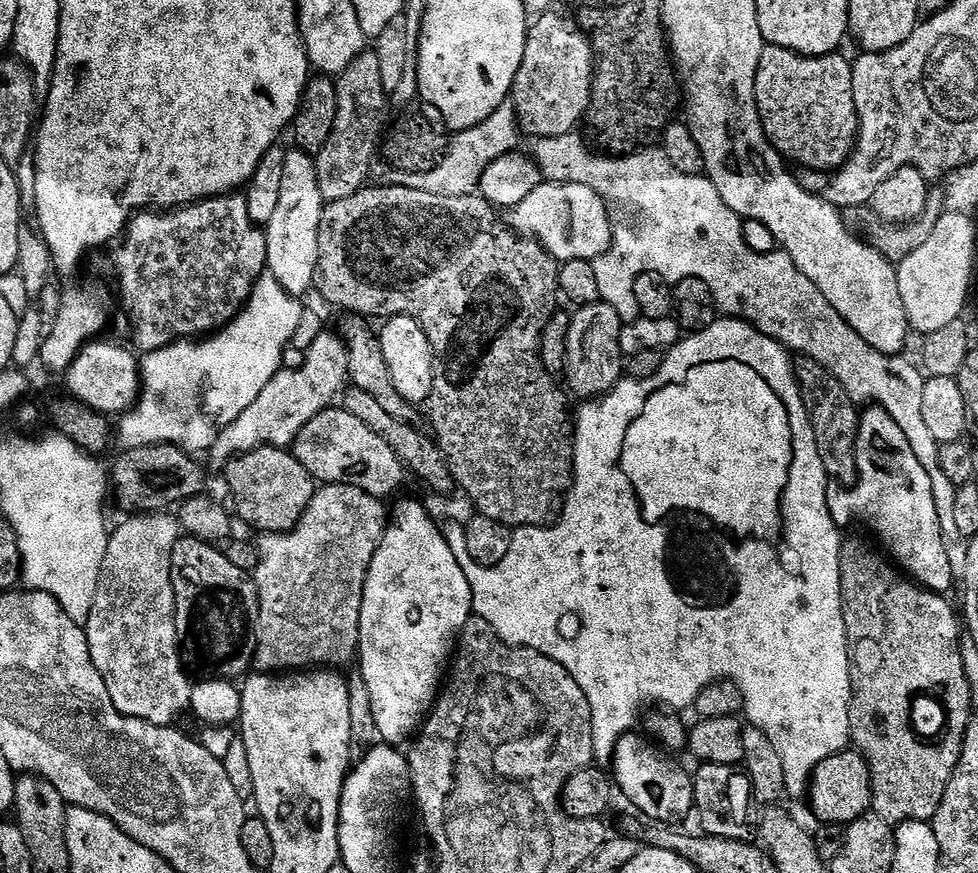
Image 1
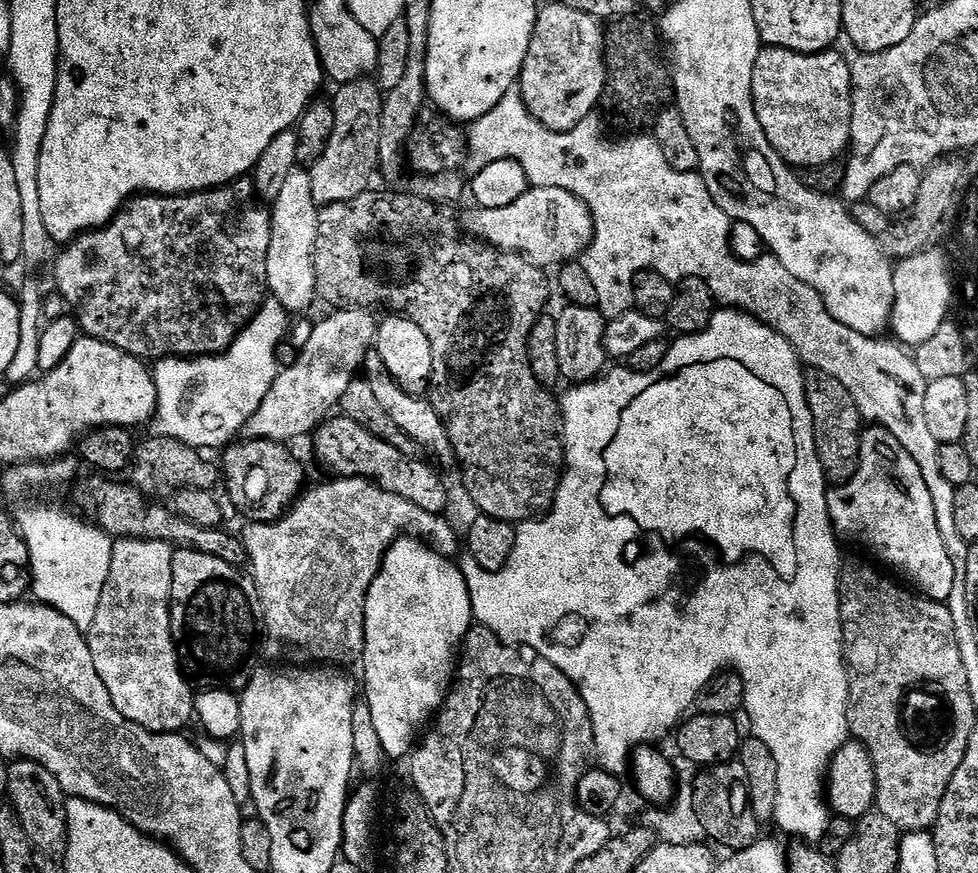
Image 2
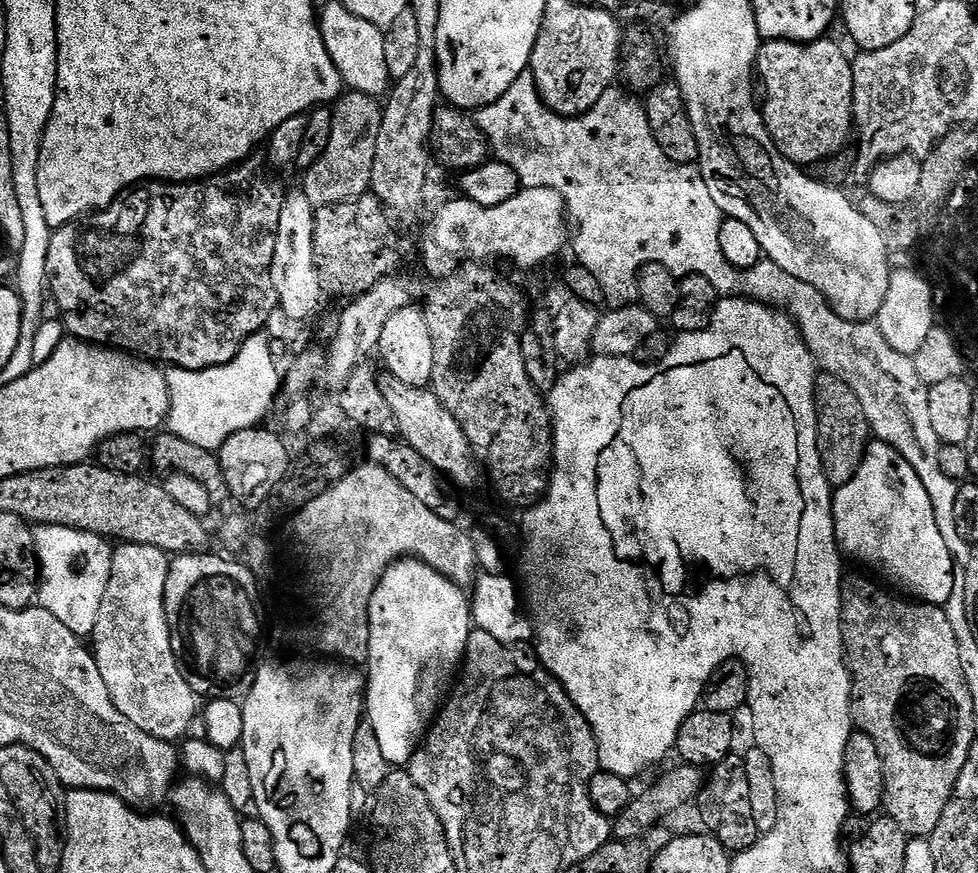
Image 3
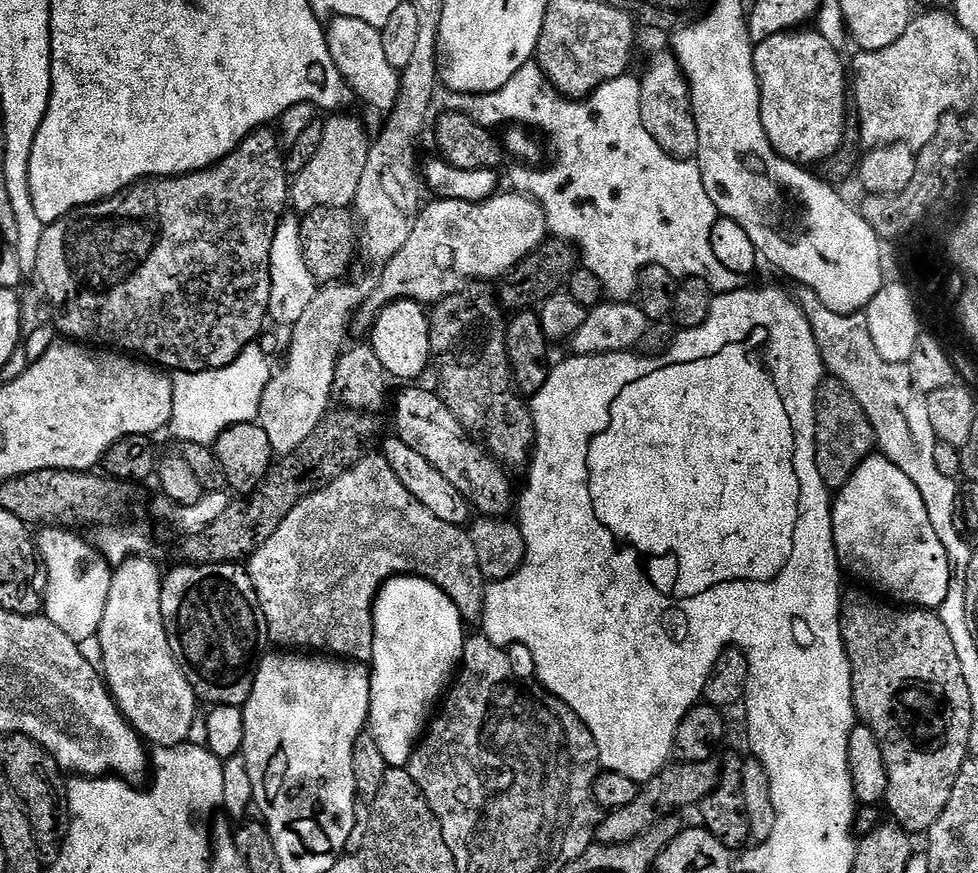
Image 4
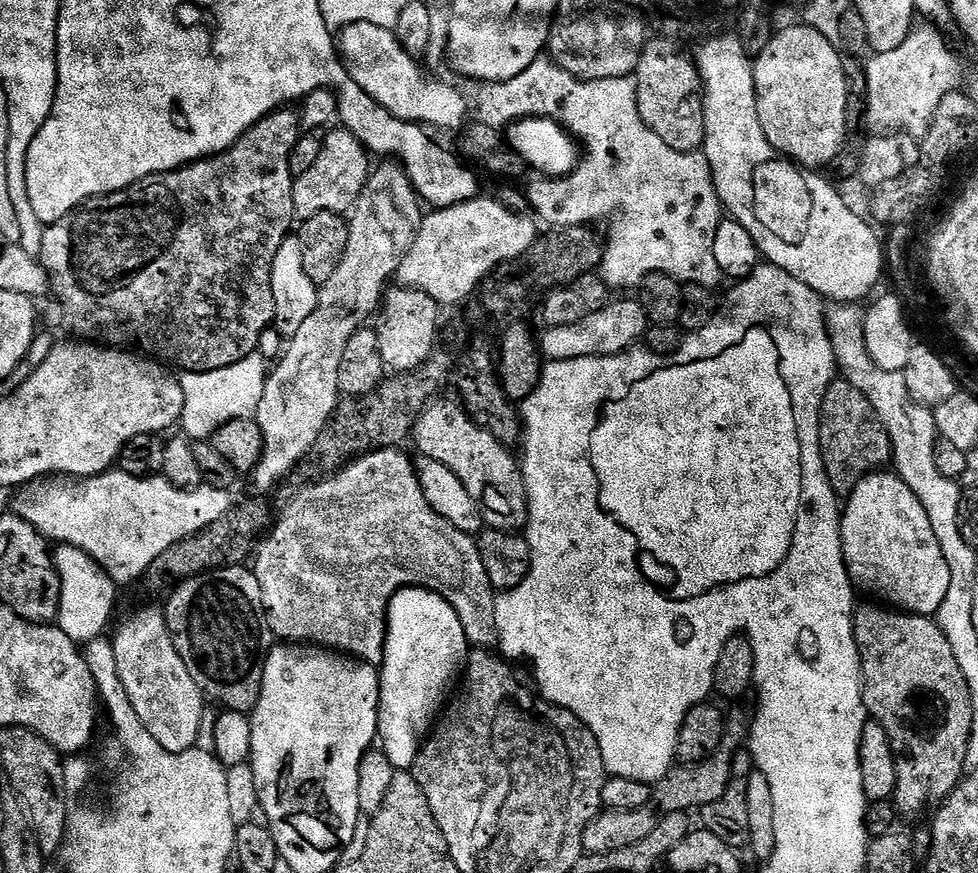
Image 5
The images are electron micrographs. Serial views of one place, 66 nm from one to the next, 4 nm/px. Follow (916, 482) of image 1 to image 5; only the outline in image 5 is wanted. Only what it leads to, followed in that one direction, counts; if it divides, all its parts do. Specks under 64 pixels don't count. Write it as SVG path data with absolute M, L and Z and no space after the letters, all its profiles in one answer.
M895 471L873 472L858 482L854 491L847 493L840 518L840 537L844 565L848 568L853 585L860 587L861 584L877 592L882 599L889 600L889 605L905 613L931 618L939 613L942 602L946 602L950 566L946 566L946 554L942 554L942 546L938 546L938 538L934 538L934 526L930 526L930 518L926 510L922 510L922 502L914 498L914 490L910 490L910 486L906 486L906 482L902 482Z

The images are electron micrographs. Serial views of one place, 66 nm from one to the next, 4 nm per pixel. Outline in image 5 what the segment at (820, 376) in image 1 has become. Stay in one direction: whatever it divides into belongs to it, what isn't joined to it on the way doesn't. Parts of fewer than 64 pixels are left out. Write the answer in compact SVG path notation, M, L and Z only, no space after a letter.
M833 380L820 403L820 453L830 486L838 494L854 491L858 482L881 471L891 461L892 443L874 406L849 380Z

